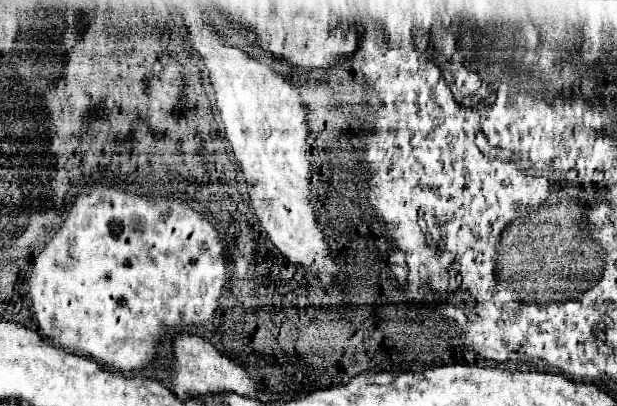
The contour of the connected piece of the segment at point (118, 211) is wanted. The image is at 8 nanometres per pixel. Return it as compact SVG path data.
M95 186L91 194L77 196L61 230L57 230L57 234L45 246L41 256L35 258L35 266L31 270L31 306L37 316L39 330L43 332L43 338L49 344L83 354L83 356L93 356L95 360L107 364L113 370L123 370L123 372L143 370L155 358L157 344L167 330L181 330L183 326L187 326L191 322L203 322L203 320L213 318L213 314L219 306L221 294L225 290L227 266L225 266L223 254L225 254L225 246L223 246L221 236L215 230L215 226L205 222L189 204L171 204L171 200L141 198L141 196L129 194L127 190L121 190L121 188Z

